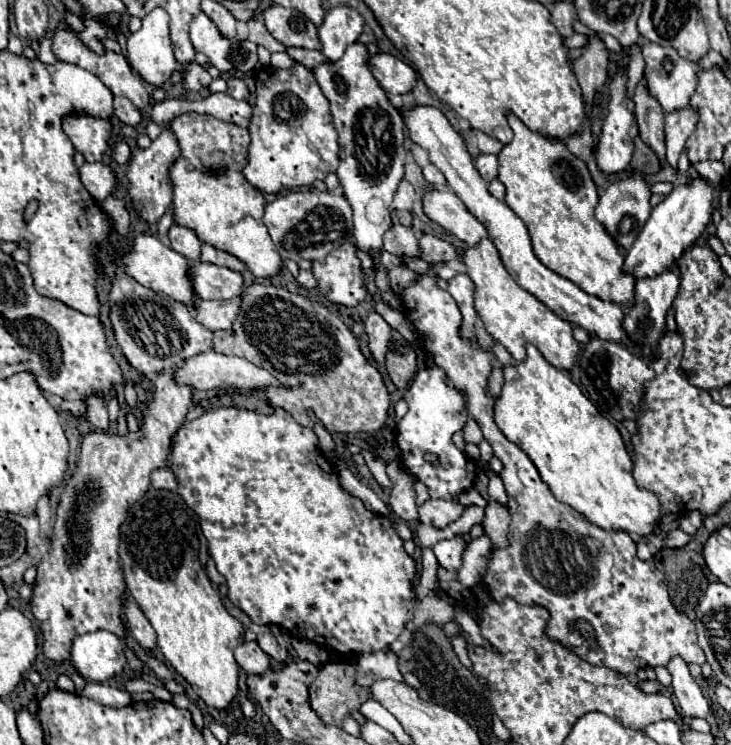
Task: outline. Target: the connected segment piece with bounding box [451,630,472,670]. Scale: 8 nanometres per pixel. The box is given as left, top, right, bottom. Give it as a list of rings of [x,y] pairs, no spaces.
[[[462,630],[459,632],[459,634],[452,638],[451,644],[461,663],[471,670],[472,663],[467,655],[466,640],[463,636]]]

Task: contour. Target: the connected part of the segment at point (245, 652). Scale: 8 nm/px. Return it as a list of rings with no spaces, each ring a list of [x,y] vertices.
[[[245,641],[239,647],[235,647],[235,659],[239,663],[239,667],[245,673],[253,673],[253,675],[261,675],[267,671],[269,667],[269,655],[265,651],[261,651],[261,647],[257,645],[257,641]]]

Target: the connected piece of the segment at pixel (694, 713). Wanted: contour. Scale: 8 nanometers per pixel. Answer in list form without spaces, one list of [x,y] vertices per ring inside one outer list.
[[[671,657],[665,665],[673,677],[673,695],[679,701],[679,707],[685,717],[707,717],[709,715],[709,701],[703,695],[701,687],[689,673],[689,667],[683,659]]]

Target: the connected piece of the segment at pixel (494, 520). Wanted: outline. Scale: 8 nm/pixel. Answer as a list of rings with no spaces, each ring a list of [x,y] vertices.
[[[489,501],[489,505],[485,507],[485,519],[483,519],[483,529],[485,535],[491,539],[493,549],[495,547],[507,547],[507,527],[509,527],[511,515],[507,511],[507,507]]]

